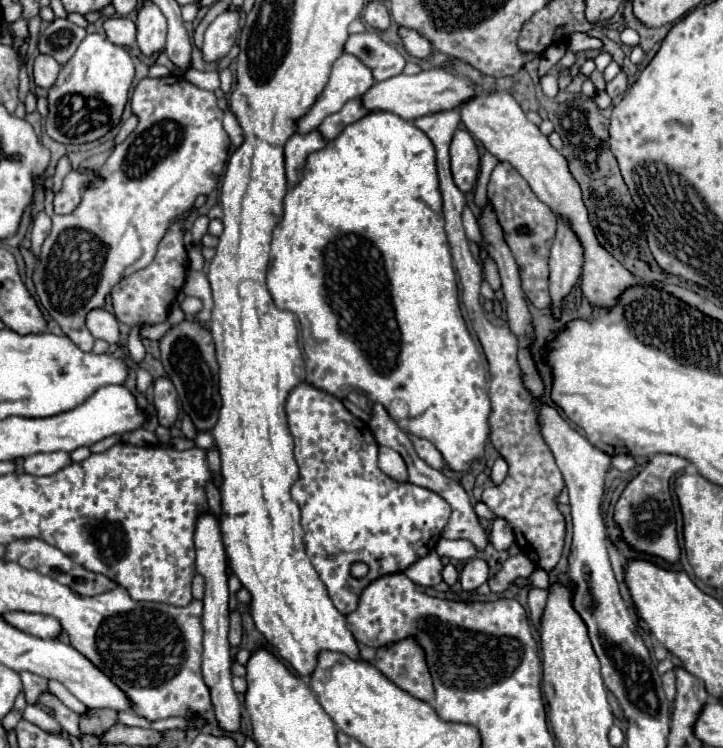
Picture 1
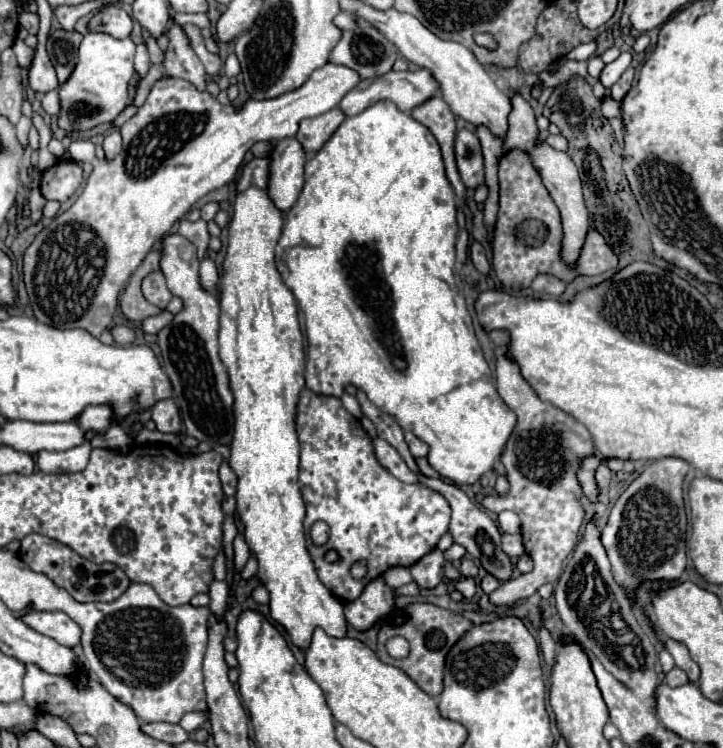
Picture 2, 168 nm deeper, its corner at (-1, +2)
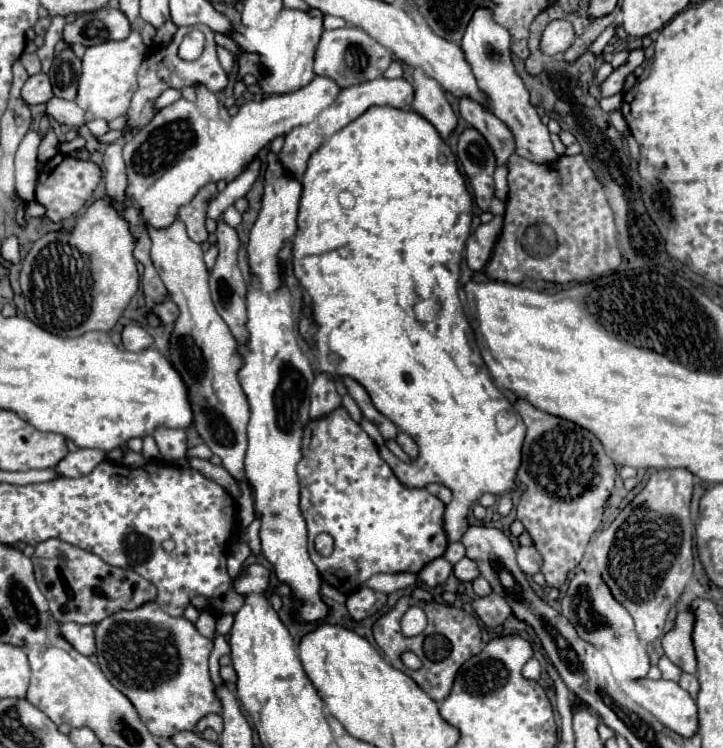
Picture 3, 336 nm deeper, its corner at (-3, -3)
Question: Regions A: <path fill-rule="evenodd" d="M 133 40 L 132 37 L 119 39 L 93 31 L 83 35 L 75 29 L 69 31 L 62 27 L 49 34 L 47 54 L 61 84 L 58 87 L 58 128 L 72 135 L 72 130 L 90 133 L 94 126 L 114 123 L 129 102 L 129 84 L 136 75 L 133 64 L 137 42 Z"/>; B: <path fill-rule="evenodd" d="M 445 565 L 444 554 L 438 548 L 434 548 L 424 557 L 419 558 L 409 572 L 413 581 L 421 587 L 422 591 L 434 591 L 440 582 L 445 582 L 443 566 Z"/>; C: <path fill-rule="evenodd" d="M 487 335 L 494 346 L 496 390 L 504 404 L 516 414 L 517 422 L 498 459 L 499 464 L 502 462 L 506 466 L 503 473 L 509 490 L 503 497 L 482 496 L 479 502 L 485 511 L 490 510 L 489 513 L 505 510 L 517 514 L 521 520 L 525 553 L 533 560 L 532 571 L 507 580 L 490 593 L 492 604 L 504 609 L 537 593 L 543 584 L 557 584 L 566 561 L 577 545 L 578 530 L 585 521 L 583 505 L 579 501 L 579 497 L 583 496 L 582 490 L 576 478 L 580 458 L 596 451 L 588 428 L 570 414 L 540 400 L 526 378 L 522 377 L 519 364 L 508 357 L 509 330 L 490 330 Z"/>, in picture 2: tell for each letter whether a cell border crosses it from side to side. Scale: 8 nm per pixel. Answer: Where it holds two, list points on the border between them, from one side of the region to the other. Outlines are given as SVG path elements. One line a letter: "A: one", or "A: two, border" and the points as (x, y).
A: two, border (83, 35), (78, 46), (76, 63), (62, 84)
B: one
C: one

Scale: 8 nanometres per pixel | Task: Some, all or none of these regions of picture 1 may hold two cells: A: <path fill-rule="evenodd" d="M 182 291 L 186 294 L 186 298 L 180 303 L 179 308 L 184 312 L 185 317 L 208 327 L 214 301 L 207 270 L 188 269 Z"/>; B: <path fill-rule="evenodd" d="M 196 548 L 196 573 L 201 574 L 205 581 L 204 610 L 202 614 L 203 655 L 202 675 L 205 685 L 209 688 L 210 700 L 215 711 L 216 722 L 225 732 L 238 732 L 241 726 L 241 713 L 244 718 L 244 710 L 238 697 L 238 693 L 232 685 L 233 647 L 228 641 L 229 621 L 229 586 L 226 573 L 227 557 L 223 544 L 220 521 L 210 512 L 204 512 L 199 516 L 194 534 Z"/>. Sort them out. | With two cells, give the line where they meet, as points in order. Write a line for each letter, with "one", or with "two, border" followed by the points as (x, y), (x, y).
A: two, border (186, 296), (193, 295), (202, 304), (202, 308), (191, 318)
B: one

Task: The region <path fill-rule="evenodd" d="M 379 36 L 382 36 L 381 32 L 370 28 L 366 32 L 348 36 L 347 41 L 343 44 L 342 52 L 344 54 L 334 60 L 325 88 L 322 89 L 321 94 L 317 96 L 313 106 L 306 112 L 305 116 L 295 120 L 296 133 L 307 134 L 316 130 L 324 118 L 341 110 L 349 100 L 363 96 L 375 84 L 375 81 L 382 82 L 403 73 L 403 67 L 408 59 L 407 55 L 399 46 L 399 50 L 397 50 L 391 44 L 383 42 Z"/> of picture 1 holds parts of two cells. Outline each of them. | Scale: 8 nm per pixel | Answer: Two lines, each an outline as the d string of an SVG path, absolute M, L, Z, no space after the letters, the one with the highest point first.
M368 29L366 32L350 34L343 44L342 52L355 56L373 73L376 82L382 82L403 73L407 55L401 48L393 48L383 42L381 32Z
M342 54L334 60L329 80L311 109L295 120L296 133L316 130L324 118L341 110L349 100L363 96L373 84L375 79L369 68L355 56Z

